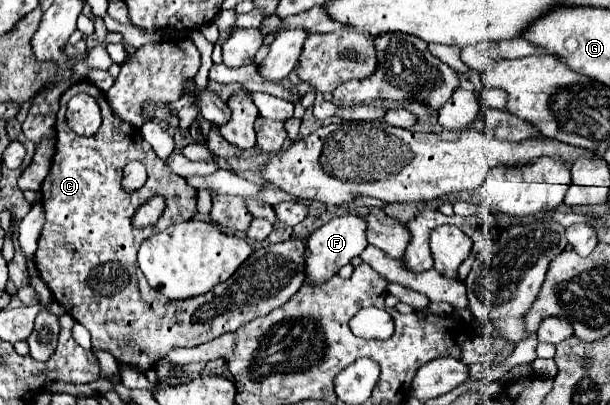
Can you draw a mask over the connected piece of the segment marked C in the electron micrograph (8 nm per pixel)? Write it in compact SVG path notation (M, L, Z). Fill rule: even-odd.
M87 79L63 93L55 129L55 157L41 187L41 203L47 221L39 237L35 267L39 275L45 277L53 297L77 323L89 329L93 351L109 351L117 363L147 373L171 349L201 345L223 333L235 331L237 327L281 307L301 289L305 281L305 245L301 239L291 239L255 249L225 283L219 283L209 293L185 301L167 301L163 309L153 309L141 299L135 275L135 255L139 245L153 233L159 233L173 223L193 219L197 213L197 191L185 177L169 171L165 161L157 157L137 127L113 115L103 91ZM75 93L93 95L101 107L103 125L95 137L83 137L69 131L65 99L71 99ZM131 161L143 161L147 167L145 185L133 193L121 189L123 169ZM153 195L163 195L167 199L163 219L153 227L135 229L131 225L135 209Z

